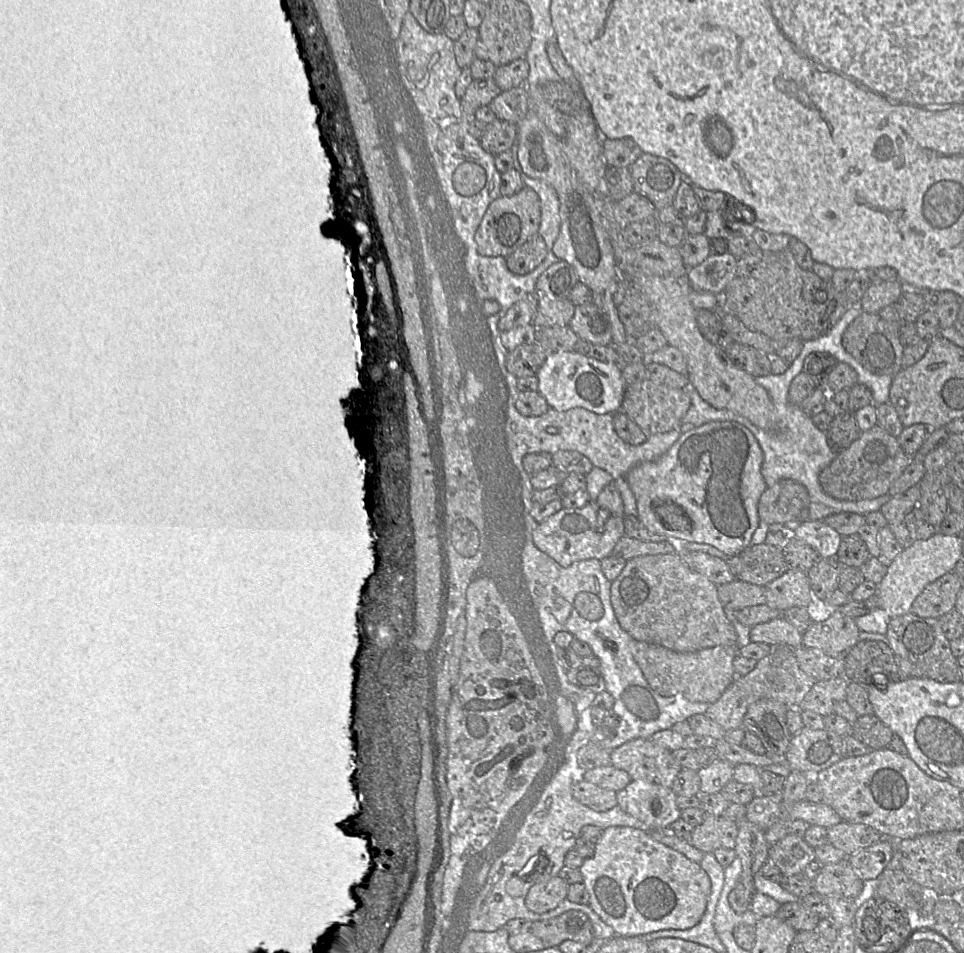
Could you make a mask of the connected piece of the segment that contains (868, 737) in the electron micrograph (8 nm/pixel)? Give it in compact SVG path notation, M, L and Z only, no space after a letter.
M876 715L858 717L851 726L851 735L871 750L889 747L894 733Z

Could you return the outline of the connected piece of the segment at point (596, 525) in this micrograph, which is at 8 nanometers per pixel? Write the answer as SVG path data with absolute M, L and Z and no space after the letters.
M590 501L581 508L563 508L537 524L532 533L535 546L560 566L589 559L602 560L611 555L617 542L625 535L624 520L621 516L611 514L605 521L599 521L598 505Z

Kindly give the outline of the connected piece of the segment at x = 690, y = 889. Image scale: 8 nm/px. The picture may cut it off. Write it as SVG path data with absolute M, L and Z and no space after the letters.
M633 827L603 829L595 843L593 856L585 858L579 870L589 893L589 906L614 929L617 936L640 936L659 930L692 928L702 919L712 889L711 880L699 863L656 841L649 831Z

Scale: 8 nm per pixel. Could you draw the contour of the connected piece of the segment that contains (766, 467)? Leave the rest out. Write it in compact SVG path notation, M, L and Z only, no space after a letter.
M852 305L827 334L817 339L804 341L800 354L783 374L774 375L770 373L767 376L754 377L756 383L767 390L773 402L776 412L776 428L774 430L761 429L747 418L731 410L714 408L691 387L688 387L687 389L691 405L682 418L681 424L692 424L695 427L699 427L712 421L738 422L752 432L763 451L761 472L767 487L771 487L783 479L792 479L802 483L806 487L811 503L822 503L826 506L832 507L835 510L835 513L855 512L866 515L868 512L881 510L882 506L891 499L889 493L874 499L846 501L833 498L823 492L818 480L819 474L833 461L838 453L835 453L829 447L826 432L821 431L813 424L812 417L807 414L801 406L792 404L788 400L788 392L791 382L794 377L802 372L804 360L807 355L812 352L827 352L834 356L838 362L844 362L855 370L858 376L858 383L861 383L870 389L872 393L872 404L877 406L889 402L890 387L893 376L877 375L870 372L856 361L842 345L842 335L845 329L862 312L863 311L858 305Z

